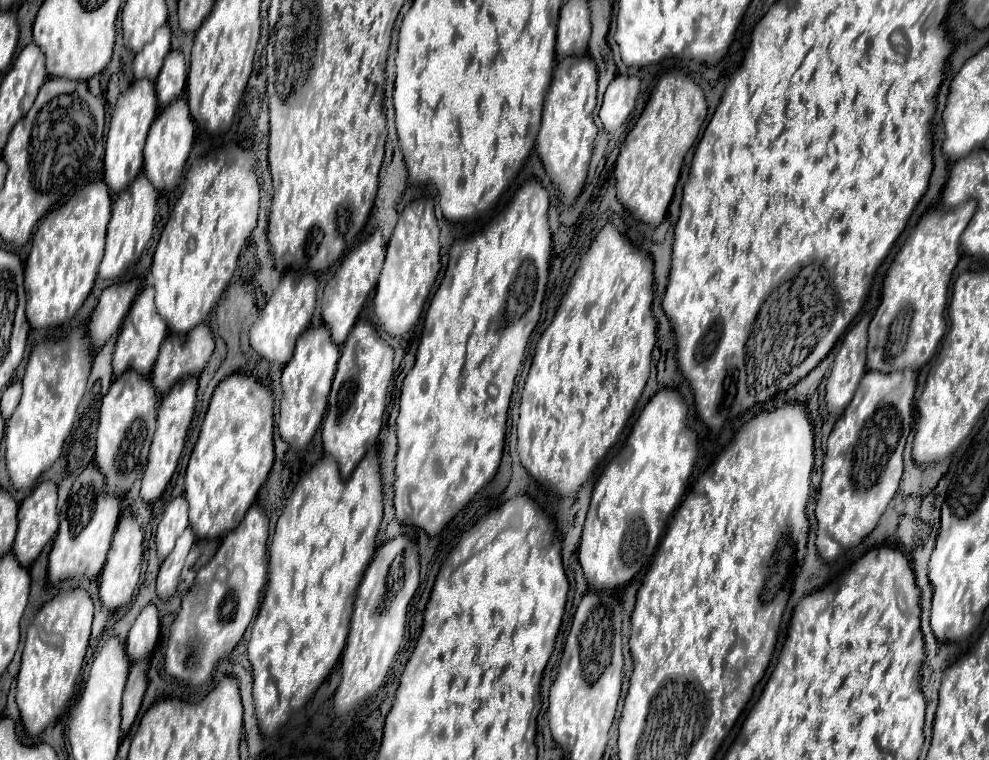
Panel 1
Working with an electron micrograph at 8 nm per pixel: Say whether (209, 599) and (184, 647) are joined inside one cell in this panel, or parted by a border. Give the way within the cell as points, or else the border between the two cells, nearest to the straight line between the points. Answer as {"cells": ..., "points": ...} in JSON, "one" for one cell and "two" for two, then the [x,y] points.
{"cells":"one","points":[[202,625]]}

